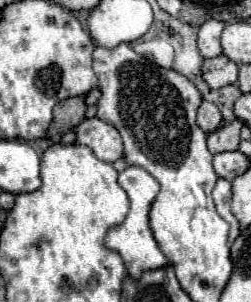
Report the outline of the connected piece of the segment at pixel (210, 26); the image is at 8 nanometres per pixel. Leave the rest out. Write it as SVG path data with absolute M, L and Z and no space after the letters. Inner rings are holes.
M206 20L200 26L198 50L204 58L216 58L222 54L222 46L220 46L222 30L224 30L224 22L220 22L220 20Z

